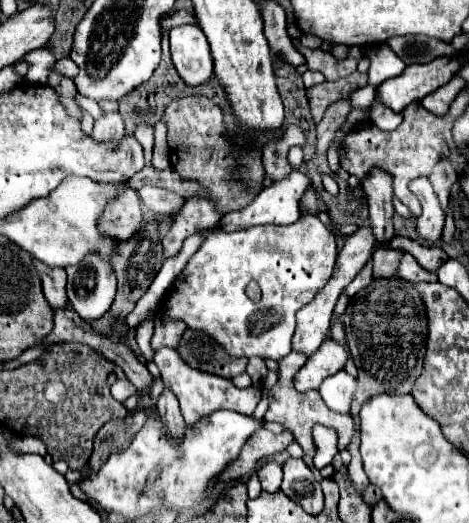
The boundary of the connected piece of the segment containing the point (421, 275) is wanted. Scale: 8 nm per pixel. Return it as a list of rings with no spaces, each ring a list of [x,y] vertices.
[[[403,254],[401,262],[399,262],[399,270],[397,270],[397,276],[407,282],[407,284],[419,284],[419,282],[439,282],[437,274],[435,272],[427,272],[423,270],[417,260],[411,256],[411,254]]]

